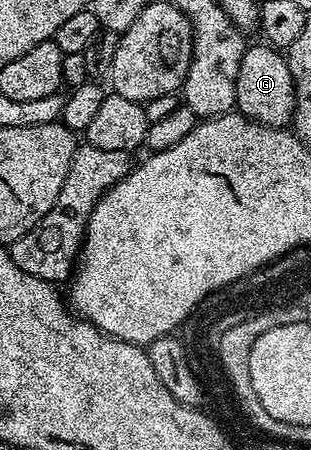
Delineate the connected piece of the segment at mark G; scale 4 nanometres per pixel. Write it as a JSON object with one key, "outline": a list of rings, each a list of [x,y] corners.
{"outline":[[[259,43],[251,44],[244,51],[240,59],[240,71],[236,75],[236,109],[244,117],[252,121],[259,121],[261,125],[267,125],[273,129],[289,126],[294,119],[294,80],[292,71],[288,67],[285,56],[273,45]]]}

